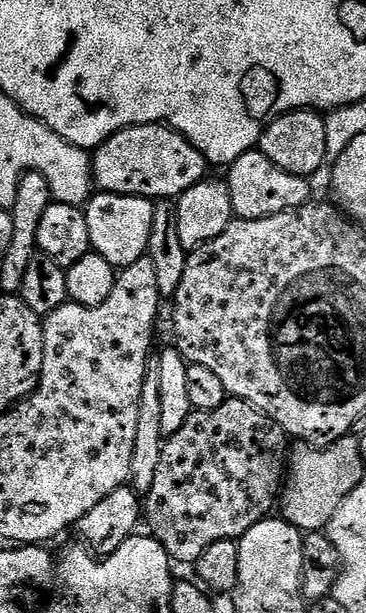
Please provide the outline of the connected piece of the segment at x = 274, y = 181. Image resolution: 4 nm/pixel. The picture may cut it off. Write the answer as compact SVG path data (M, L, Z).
M259 150L240 156L234 164L228 165L227 172L233 215L238 220L271 218L275 214L283 214L310 203L310 181L304 176L287 174L287 170L275 166L275 162L271 162L271 158L267 158Z

